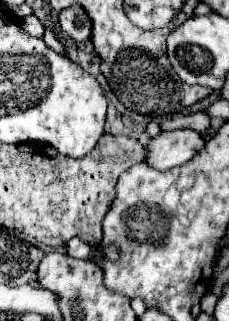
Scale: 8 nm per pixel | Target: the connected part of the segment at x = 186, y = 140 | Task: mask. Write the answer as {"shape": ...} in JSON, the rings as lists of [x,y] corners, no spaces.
{"shape":[[[193,129],[161,131],[157,137],[149,139],[145,147],[145,163],[157,171],[167,171],[191,161],[203,145],[203,137]]]}

